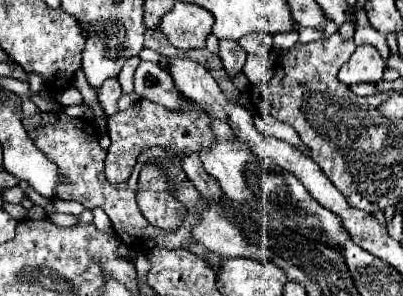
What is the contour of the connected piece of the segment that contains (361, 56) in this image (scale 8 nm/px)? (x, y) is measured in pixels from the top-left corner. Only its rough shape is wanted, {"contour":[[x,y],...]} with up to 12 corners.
{"contour":[[358,46],[340,68],[346,84],[380,82],[384,60],[374,46]]}

